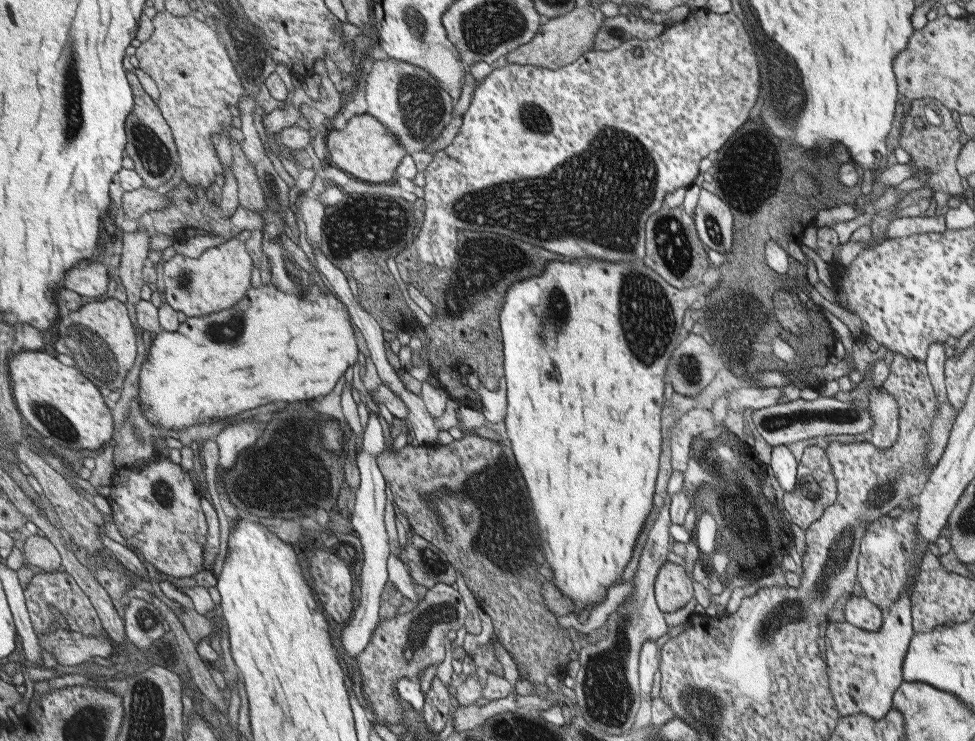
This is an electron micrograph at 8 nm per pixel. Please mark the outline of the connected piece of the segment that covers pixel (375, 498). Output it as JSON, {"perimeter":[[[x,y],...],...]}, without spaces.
{"perimeter":[[[372,413],[368,419],[366,428],[363,430],[363,446],[362,451],[358,454],[357,464],[360,471],[360,487],[354,493],[354,504],[352,508],[353,524],[355,531],[360,534],[360,542],[363,546],[360,573],[360,605],[355,610],[353,619],[344,626],[340,641],[345,646],[350,656],[358,657],[359,654],[370,643],[370,637],[381,621],[379,610],[381,609],[381,601],[385,584],[389,580],[389,574],[386,570],[386,564],[390,554],[390,540],[386,533],[384,525],[384,515],[386,513],[386,487],[384,475],[378,466],[377,456],[387,450],[385,436],[382,433],[382,423],[380,415]]]}

